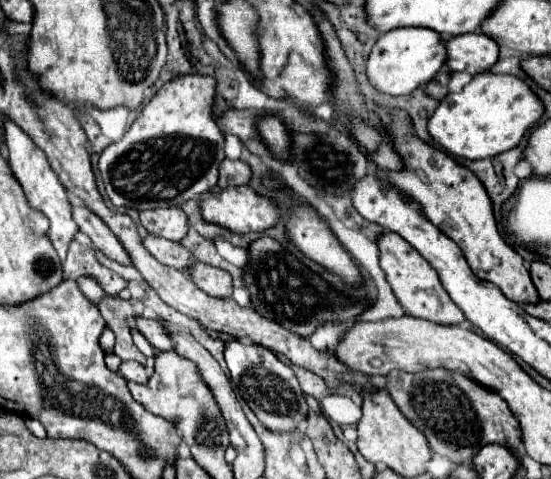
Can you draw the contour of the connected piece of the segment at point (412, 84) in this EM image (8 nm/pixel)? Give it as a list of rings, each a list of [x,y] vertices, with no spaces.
[[[402,28],[402,30],[390,30],[380,36],[380,40],[374,44],[372,54],[366,64],[366,72],[370,82],[392,96],[410,94],[412,90],[426,86],[430,78],[442,68],[446,62],[446,46],[442,46],[444,38],[440,34],[434,34],[434,30],[422,30],[422,28]]]

